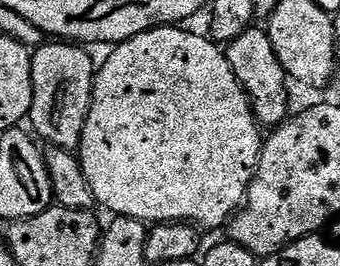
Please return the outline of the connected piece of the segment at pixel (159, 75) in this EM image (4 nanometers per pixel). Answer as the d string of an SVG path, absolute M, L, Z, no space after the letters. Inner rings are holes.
M159 25L128 41L118 42L108 53L111 54L104 59L103 65L101 61L95 74L89 115L85 119L85 131L81 131L81 143L77 150L79 166L83 168L85 179L89 179L89 187L93 187L96 202L100 206L104 205L111 215L132 217L144 223L190 223L203 231L219 229L222 225L224 228L247 197L249 183L259 166L259 156L265 140L251 101L237 79L226 52L210 36L190 33L187 27L179 25Z

